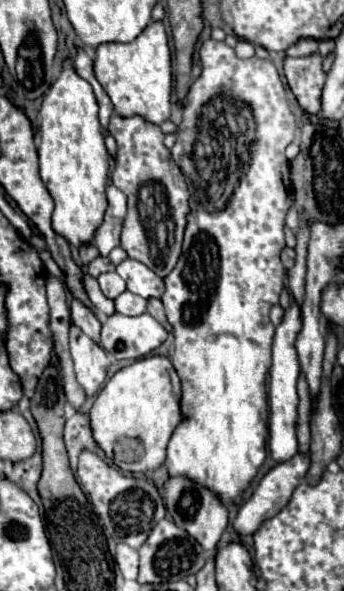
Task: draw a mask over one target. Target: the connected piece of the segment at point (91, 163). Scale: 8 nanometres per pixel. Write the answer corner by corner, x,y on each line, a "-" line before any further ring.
65,59
61,75
43,97
39,111
39,171
41,181
55,201
53,229
71,245
79,247
93,239
107,207
105,187
109,179
109,155
97,117
97,99
91,85
77,75
73,61

